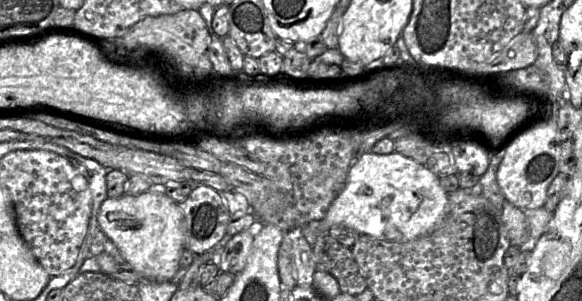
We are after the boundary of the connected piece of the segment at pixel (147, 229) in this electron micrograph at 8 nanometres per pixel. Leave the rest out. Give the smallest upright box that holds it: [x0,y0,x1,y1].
[98,191,185,281]

